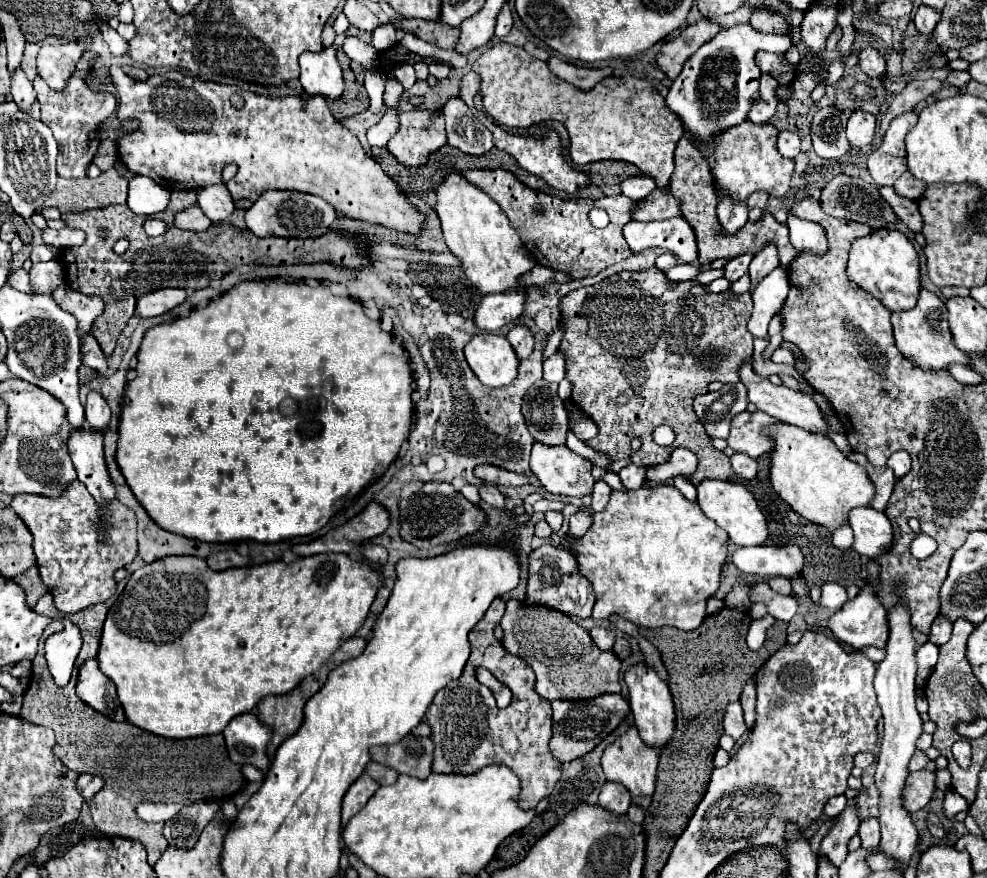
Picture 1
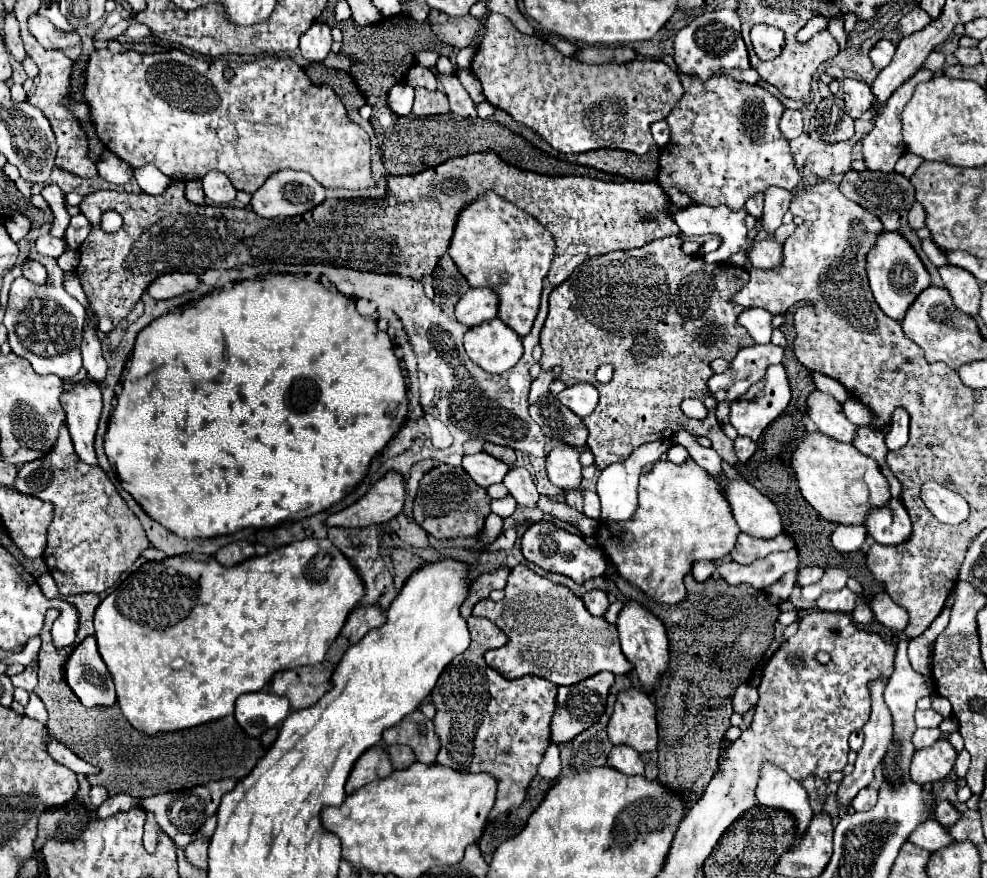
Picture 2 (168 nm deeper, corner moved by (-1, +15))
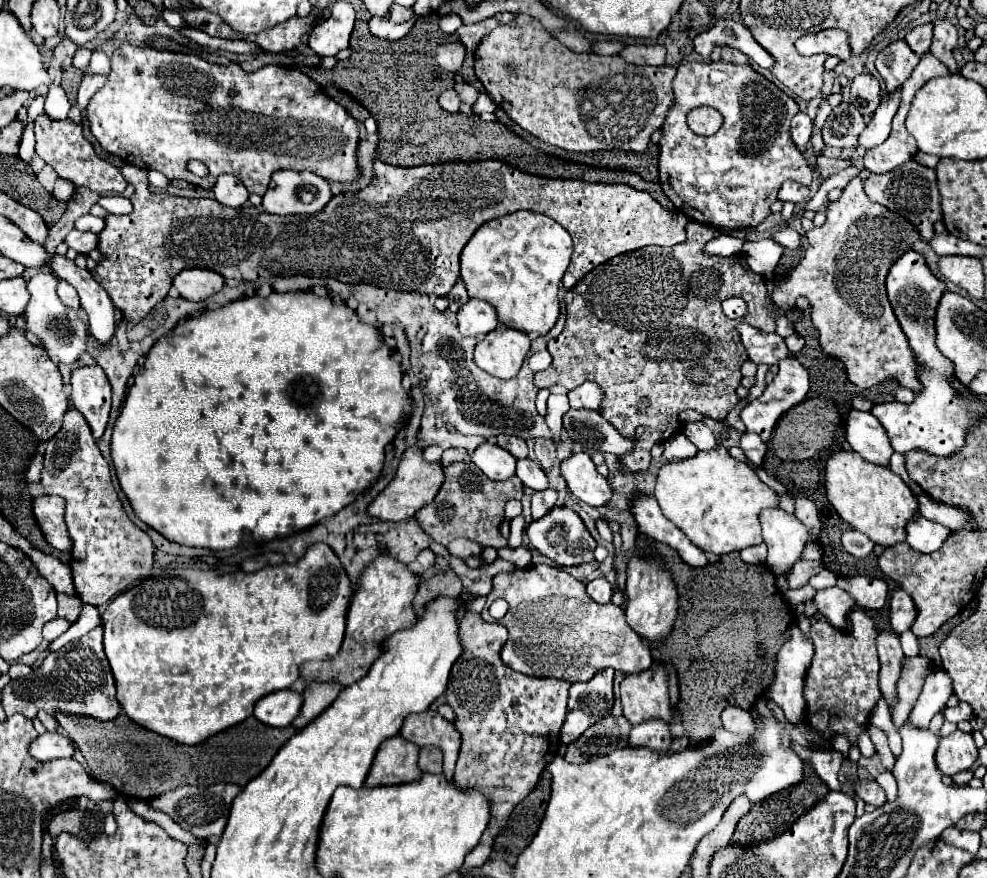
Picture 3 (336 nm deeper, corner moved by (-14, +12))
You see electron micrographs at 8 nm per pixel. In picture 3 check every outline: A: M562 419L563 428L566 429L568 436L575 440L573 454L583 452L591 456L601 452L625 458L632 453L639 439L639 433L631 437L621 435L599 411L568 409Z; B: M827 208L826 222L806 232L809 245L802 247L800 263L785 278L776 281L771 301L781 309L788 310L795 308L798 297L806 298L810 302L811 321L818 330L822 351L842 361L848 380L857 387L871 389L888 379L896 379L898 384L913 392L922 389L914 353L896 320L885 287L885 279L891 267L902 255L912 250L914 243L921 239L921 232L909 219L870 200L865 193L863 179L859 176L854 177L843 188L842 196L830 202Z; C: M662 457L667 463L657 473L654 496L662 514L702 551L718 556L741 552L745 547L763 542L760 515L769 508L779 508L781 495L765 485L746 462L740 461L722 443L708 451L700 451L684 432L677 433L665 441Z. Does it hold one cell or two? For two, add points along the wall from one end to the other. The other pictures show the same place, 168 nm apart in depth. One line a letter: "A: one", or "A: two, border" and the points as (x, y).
A: one
B: one
C: two, border (699, 450), (687, 458), (667, 462)

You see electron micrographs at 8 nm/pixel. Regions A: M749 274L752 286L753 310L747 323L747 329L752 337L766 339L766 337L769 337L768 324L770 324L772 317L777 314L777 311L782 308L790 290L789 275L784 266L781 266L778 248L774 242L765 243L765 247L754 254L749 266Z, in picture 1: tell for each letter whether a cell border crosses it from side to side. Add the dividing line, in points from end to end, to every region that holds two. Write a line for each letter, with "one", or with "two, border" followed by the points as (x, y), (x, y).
A: two, border (780, 266), (776, 266), (752, 287)

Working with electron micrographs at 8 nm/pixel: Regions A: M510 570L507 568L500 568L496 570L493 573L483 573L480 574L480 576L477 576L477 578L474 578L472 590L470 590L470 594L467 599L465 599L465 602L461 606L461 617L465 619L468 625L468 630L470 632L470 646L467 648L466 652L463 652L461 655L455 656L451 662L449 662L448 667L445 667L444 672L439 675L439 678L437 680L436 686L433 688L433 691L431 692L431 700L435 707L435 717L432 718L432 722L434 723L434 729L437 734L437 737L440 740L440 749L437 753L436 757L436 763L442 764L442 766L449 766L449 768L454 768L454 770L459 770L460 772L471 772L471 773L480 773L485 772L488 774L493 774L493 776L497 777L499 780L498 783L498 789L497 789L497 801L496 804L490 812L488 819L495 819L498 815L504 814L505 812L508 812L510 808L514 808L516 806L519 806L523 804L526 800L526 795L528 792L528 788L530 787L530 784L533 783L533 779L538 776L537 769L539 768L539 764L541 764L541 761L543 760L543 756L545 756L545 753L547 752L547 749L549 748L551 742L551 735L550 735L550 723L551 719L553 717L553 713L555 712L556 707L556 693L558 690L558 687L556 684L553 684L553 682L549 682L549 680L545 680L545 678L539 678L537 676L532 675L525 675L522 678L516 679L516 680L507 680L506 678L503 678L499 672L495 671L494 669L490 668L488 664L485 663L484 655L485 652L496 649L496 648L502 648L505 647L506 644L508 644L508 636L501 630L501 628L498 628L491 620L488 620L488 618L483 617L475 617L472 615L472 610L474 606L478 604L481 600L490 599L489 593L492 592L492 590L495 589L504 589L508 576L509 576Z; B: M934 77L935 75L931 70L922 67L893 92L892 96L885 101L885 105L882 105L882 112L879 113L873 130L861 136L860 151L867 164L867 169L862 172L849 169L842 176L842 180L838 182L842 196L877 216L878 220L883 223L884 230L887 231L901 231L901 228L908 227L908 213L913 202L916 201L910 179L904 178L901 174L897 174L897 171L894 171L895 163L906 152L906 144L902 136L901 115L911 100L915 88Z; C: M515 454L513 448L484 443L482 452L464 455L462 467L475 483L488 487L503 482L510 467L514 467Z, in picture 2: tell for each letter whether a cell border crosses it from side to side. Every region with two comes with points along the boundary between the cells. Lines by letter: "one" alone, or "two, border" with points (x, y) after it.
A: one
B: two, border (867, 169), (881, 172), (894, 171)
C: two, border (482, 451), (500, 459), (509, 467)

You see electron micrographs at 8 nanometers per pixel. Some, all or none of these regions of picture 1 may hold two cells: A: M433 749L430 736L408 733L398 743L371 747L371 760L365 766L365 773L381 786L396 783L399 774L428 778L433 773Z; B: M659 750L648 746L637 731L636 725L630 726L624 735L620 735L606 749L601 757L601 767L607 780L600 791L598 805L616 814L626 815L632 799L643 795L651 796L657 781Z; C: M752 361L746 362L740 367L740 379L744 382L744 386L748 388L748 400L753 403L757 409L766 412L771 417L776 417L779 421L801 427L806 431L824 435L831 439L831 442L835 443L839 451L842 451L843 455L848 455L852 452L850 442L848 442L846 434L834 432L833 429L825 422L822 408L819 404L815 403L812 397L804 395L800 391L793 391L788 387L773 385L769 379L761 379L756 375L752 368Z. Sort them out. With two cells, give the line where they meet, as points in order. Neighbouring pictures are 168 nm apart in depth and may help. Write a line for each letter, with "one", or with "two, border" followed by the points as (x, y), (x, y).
A: two, border (370, 760), (391, 766), (398, 774)
B: two, border (607, 781), (617, 781), (633, 797)
C: one

